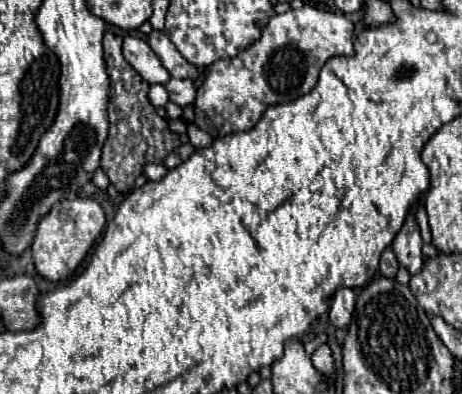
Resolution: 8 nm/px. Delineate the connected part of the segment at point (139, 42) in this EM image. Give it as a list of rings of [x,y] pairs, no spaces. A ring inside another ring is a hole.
[[[126,36],[122,44],[122,54],[128,64],[148,82],[148,84],[166,84],[170,80],[170,72],[162,66],[160,58],[152,52],[148,42],[142,38]]]

